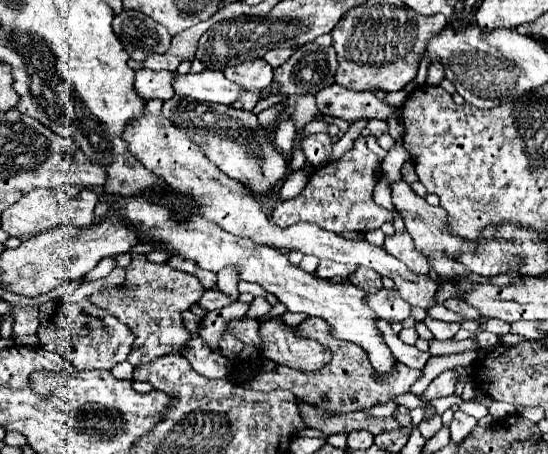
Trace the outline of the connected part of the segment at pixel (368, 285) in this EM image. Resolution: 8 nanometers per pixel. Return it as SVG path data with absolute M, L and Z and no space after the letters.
M359 267L359 269L349 277L349 281L351 281L355 287L363 289L365 293L375 293L375 291L383 289L381 275L377 275L375 271L371 271L371 269L367 269L367 267Z

